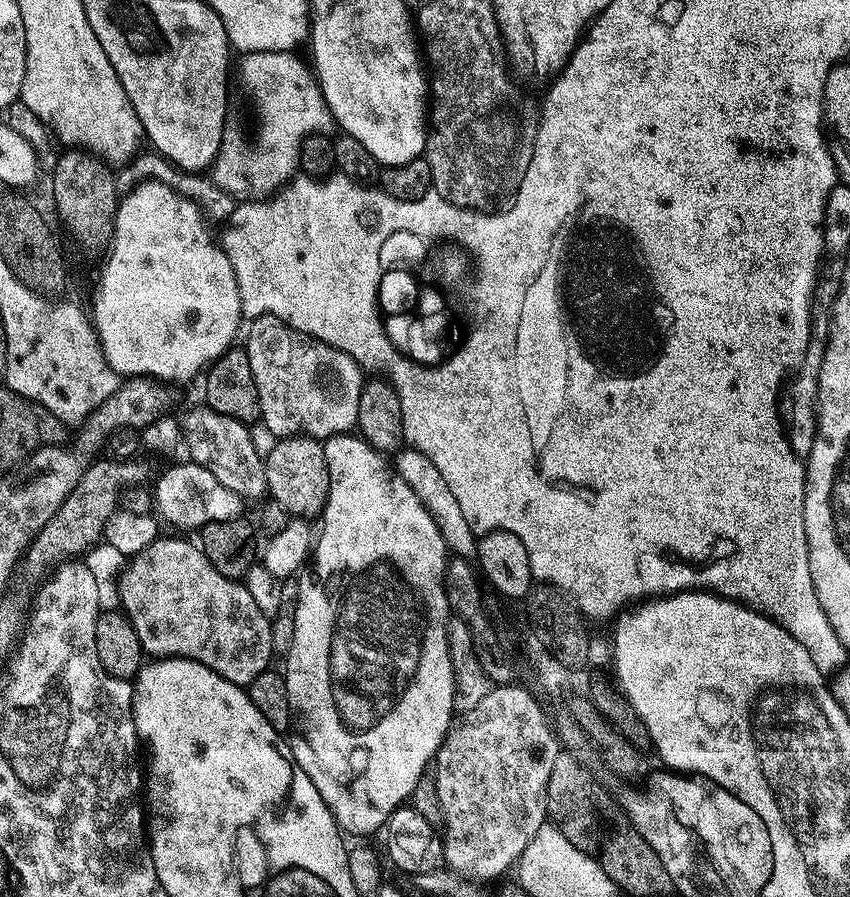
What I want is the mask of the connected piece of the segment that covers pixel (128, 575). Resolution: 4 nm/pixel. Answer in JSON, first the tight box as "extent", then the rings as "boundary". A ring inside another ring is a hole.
{"extent":[116,535,274,686],"boundary":[[[161,535],[125,564],[116,584],[119,607],[134,626],[145,657],[202,662],[226,682],[241,686],[269,671],[274,660],[271,619],[258,610],[244,583],[218,574],[193,541]]]}

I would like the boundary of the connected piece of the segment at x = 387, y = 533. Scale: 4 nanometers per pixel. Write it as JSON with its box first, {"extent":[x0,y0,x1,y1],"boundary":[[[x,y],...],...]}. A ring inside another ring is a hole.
{"extent":[282,434,456,837],"boundary":[[[356,434],[330,436],[323,441],[323,446],[328,467],[328,501],[324,503],[320,528],[318,524],[318,535],[310,553],[312,572],[305,571],[298,580],[293,642],[284,660],[284,668],[282,667],[292,707],[290,755],[304,771],[306,778],[314,782],[314,790],[322,794],[322,802],[326,802],[330,814],[336,819],[336,825],[349,837],[368,836],[379,828],[381,831],[393,812],[411,797],[418,782],[435,761],[436,752],[454,723],[456,670],[452,665],[452,650],[448,641],[450,609],[446,583],[450,553],[448,543],[444,541],[434,518],[430,518],[426,506],[418,502],[418,494],[414,494],[414,490],[410,490],[410,486],[402,482],[395,467],[389,461],[388,464],[384,461],[387,460],[385,453],[376,451]]]}

